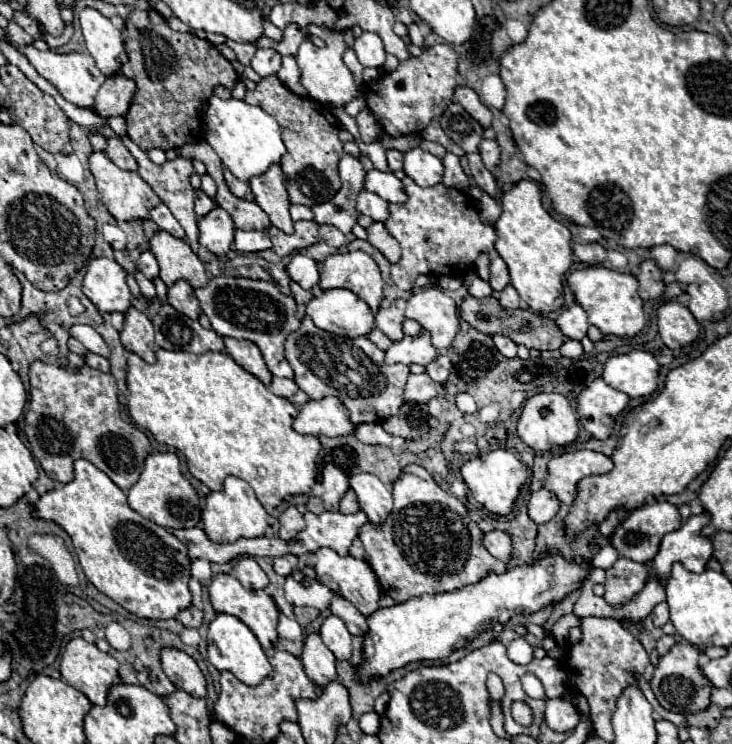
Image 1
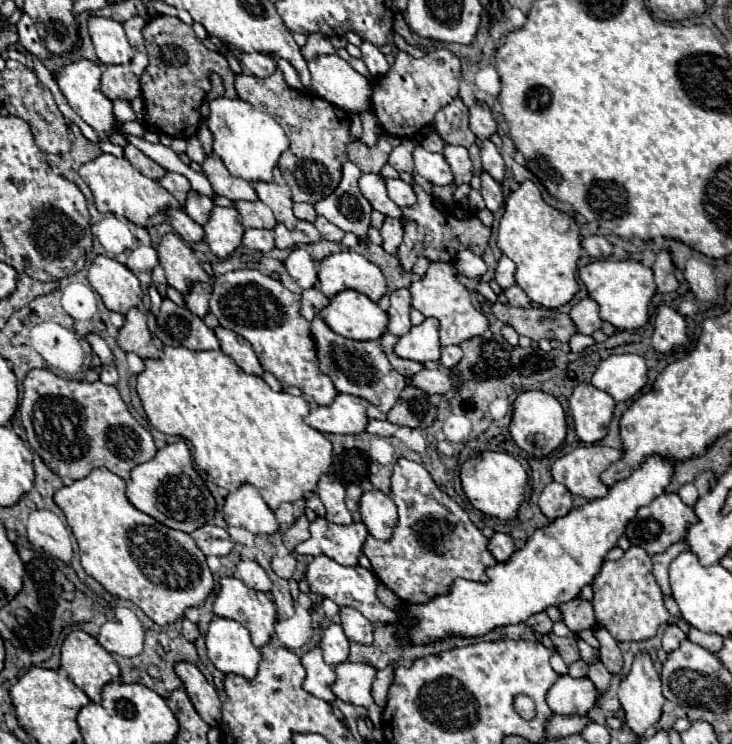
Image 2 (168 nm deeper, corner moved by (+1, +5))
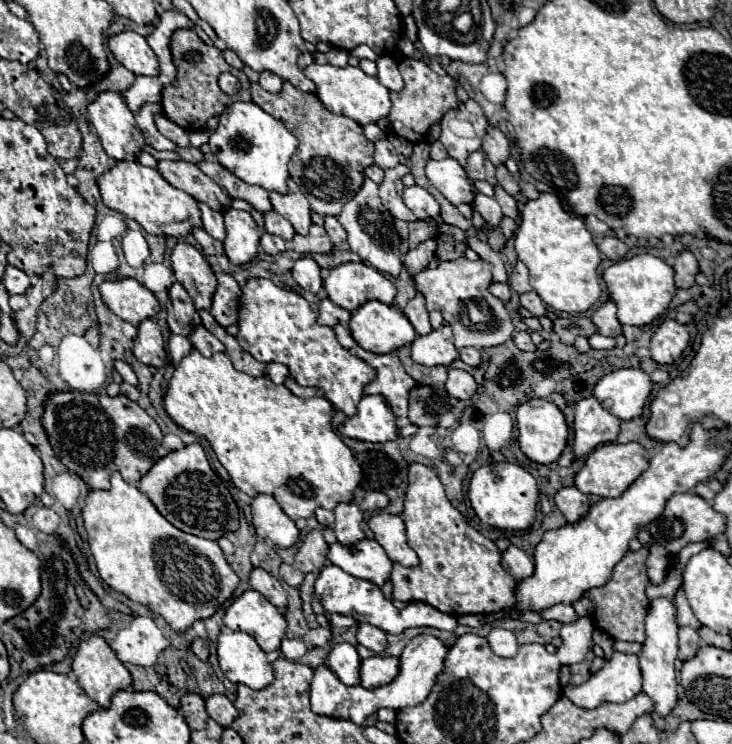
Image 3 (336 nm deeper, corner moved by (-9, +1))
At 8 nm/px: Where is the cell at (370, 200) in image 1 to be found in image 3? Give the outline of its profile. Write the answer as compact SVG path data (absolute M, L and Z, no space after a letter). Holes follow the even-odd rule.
M404 161L392 169L386 171L384 181L380 183L380 199L382 205L392 213L394 219L402 219L402 221L416 221L416 215L412 215L412 211L404 205L402 201L402 177L410 173L410 169L404 165Z

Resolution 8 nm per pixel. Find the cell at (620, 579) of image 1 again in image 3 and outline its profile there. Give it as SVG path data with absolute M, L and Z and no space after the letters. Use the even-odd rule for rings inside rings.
M646 547L640 551L628 551L624 559L614 567L612 579L606 585L584 593L594 603L594 625L608 633L612 639L644 643L644 617L648 613L648 599L644 589L650 583L646 577L646 557Z

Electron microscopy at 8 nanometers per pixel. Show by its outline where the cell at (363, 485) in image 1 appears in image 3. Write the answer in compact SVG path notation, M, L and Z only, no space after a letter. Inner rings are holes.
M378 513L370 517L368 527L372 529L374 539L382 545L382 549L394 563L400 563L402 567L416 567L420 563L418 555L406 543L406 529L400 515Z

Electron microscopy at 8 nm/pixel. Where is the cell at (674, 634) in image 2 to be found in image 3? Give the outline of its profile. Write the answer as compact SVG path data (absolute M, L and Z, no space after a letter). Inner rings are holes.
M680 627L680 653L678 657L682 661L688 661L696 655L696 651L700 649L702 639L698 637L698 633L692 627Z

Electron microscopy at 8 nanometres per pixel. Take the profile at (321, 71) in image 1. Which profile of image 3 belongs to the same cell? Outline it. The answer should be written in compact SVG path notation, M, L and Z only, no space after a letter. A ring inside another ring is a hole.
M310 65L306 67L306 77L310 77L316 85L318 91L316 95L320 97L320 101L326 105L328 111L336 113L336 115L344 115L354 119L360 125L368 125L368 123L376 123L378 119L386 117L390 111L390 91L376 79L366 75L360 67L334 67L334 65Z

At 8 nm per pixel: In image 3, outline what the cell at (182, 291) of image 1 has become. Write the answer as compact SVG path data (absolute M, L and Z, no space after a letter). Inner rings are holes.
M218 273L216 278L216 293L214 293L214 299L212 299L210 313L216 317L216 321L222 327L236 325L238 323L238 309L240 309L242 289L230 274Z

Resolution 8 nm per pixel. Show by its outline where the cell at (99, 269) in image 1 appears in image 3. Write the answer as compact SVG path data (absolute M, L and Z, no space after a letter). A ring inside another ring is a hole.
M130 277L104 281L100 285L100 295L112 313L132 323L134 327L138 327L144 319L156 317L160 311L160 303L154 293Z

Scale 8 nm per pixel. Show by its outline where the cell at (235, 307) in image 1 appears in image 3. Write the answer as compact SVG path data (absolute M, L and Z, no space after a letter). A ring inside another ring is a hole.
M250 279L246 285L242 285L242 301L240 301L240 315L238 315L238 343L244 351L248 351L254 359L262 363L278 361L284 363L290 369L290 377L296 379L300 385L316 385L322 389L324 397L340 411L344 411L348 417L356 413L356 407L360 399L364 397L364 387L376 377L376 371L368 367L362 359L354 357L348 349L344 349L332 327L320 327L316 323L318 319L318 305L308 303L302 295L276 287L270 279Z

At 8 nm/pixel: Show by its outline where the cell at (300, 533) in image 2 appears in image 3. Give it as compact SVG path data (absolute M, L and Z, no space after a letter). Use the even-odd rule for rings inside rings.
M310 531L306 535L306 539L302 541L300 551L296 553L294 567L300 569L302 573L320 571L324 567L324 563L328 561L326 551L328 551L328 545L326 545L322 533L320 531Z

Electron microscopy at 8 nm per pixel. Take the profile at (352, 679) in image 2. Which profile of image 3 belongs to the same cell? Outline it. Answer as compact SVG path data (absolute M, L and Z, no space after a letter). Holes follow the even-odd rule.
M368 657L362 661L360 677L362 687L376 689L382 685L388 685L400 671L400 659L398 657Z

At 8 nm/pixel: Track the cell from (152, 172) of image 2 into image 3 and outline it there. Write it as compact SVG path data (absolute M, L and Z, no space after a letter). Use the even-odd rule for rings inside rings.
M184 159L160 161L158 171L170 185L174 185L174 187L182 189L184 193L192 195L194 199L206 203L214 211L224 213L230 209L232 199L220 189L218 183L208 179L208 175L204 175L200 171L200 167L196 167L196 163L190 163Z

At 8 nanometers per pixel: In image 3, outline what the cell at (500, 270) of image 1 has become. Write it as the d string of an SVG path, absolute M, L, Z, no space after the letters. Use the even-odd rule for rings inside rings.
M522 261L516 263L516 267L514 267L512 275L510 275L510 287L512 287L518 295L532 289L530 283L528 283L528 267L526 267Z

